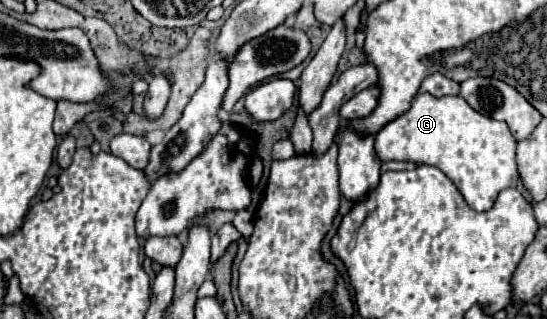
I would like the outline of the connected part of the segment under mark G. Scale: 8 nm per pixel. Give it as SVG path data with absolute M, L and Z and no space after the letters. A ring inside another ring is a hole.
M428 92L414 98L414 106L390 120L374 134L376 154L382 162L406 160L440 168L478 212L488 210L500 190L516 186L516 140L506 122L476 112L462 96L436 98Z

